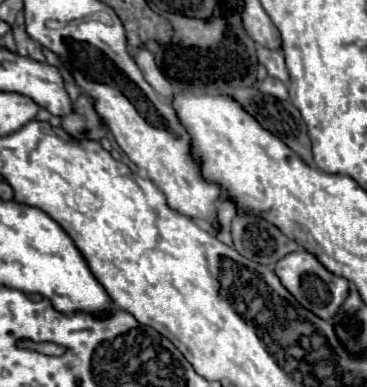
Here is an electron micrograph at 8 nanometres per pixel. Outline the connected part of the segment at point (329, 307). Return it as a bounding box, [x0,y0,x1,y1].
[274,250,348,320]

